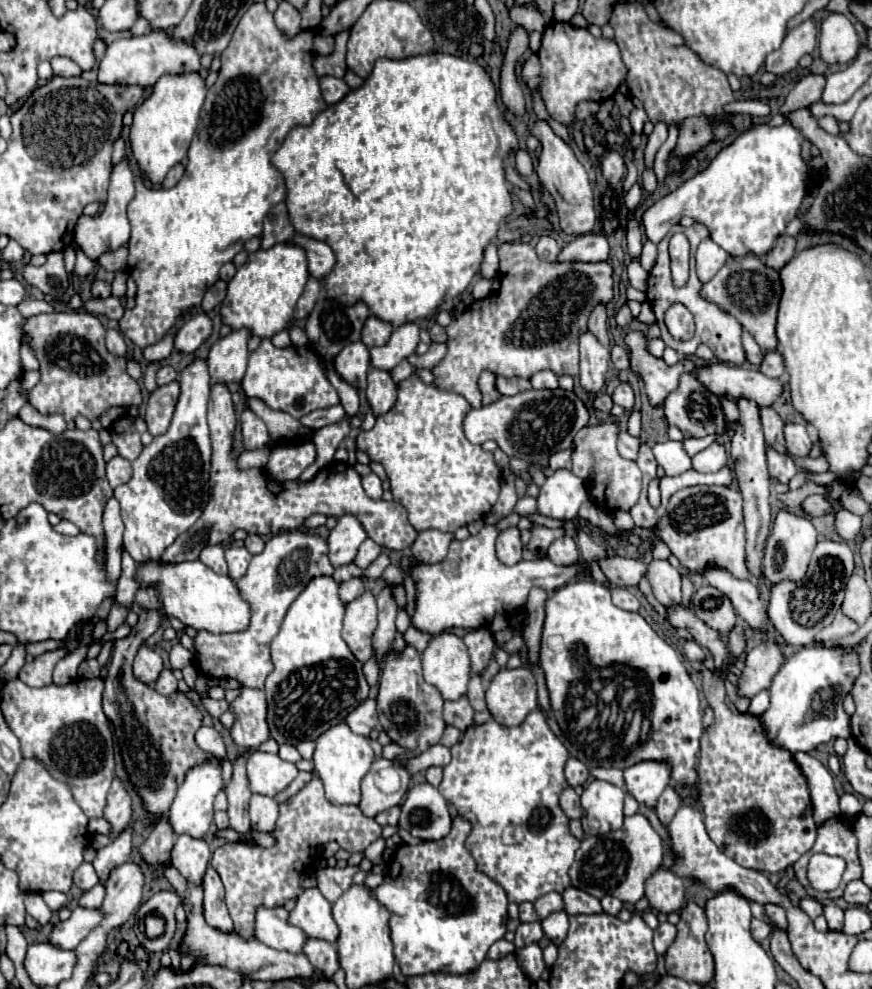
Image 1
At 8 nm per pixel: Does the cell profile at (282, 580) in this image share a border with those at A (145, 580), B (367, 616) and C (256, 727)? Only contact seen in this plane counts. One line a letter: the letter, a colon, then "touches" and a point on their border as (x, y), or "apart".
A: touches (236, 630)
B: apart
C: touches (253, 687)

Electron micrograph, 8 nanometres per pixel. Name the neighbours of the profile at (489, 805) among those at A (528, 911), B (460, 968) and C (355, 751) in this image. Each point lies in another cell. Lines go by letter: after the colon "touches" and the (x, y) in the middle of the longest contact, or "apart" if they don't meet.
A: touches (527, 901)
B: touches (475, 859)
C: apart

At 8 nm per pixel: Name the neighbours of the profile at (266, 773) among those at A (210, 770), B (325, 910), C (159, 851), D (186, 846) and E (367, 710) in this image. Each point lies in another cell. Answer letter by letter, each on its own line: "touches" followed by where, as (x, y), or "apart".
A: apart
B: apart
C: apart
D: apart
E: apart

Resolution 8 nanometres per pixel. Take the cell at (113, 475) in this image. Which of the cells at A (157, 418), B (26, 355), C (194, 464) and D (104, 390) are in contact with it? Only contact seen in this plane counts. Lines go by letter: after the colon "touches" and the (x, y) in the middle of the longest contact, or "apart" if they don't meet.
A: apart
B: apart
C: touches (129, 479)
D: apart

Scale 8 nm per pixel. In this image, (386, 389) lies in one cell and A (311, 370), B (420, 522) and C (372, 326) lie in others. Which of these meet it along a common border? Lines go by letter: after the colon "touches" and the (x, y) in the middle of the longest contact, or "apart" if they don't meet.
A: apart
B: touches (395, 401)
C: apart

